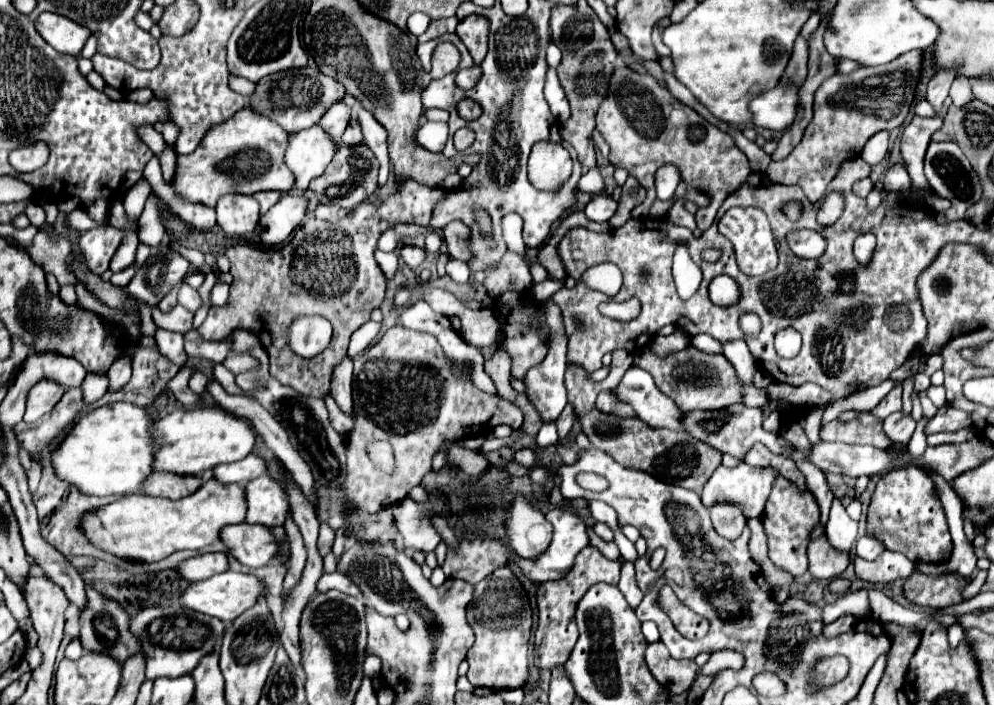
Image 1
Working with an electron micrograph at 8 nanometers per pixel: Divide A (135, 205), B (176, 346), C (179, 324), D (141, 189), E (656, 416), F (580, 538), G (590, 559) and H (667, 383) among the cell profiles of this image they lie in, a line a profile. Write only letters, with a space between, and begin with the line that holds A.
A D
B
C
E
F
G
H

